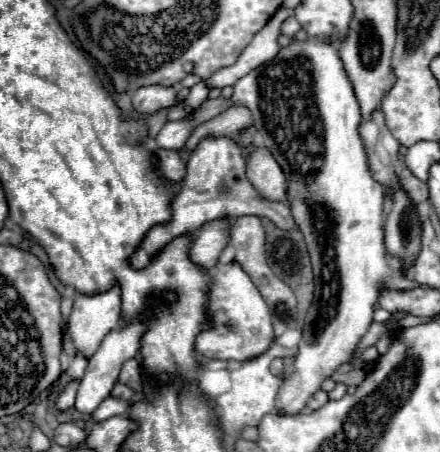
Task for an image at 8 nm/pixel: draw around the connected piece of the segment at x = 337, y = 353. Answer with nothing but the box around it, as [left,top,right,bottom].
[233,38,419,414]

